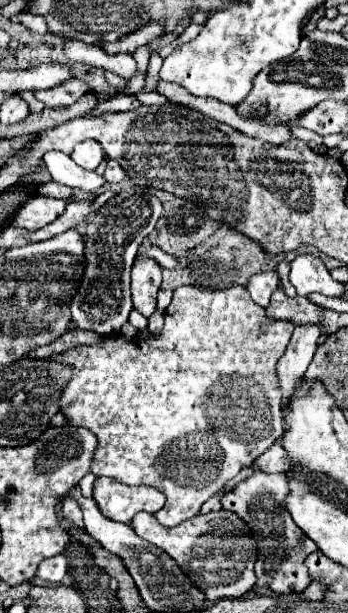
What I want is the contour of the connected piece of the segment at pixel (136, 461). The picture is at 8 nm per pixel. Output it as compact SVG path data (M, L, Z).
M190 286L176 288L170 306L164 312L164 328L158 336L150 336L146 332L134 336L132 340L122 334L100 336L100 342L96 346L74 346L62 354L54 354L48 358L52 362L72 366L74 370L60 396L60 412L66 416L70 426L88 428L98 438L98 448L92 460L92 472L96 476L110 476L122 484L146 484L160 490L166 496L166 504L154 516L164 526L178 526L186 518L196 516L202 504L210 496L214 496L230 478L234 478L242 468L250 466L262 452L266 452L282 436L284 424L282 424L282 412L280 412L280 388L278 388L278 376L276 376L276 362L288 346L292 330L294 330L292 322L282 322L282 320L272 322L270 318L266 318L264 308L252 302L246 288L234 286L226 290L216 290L216 292L190 288Z

